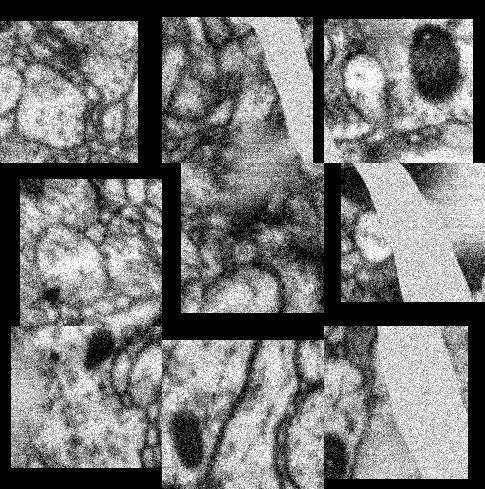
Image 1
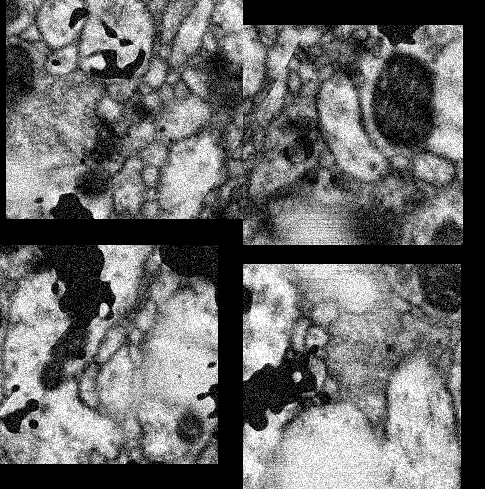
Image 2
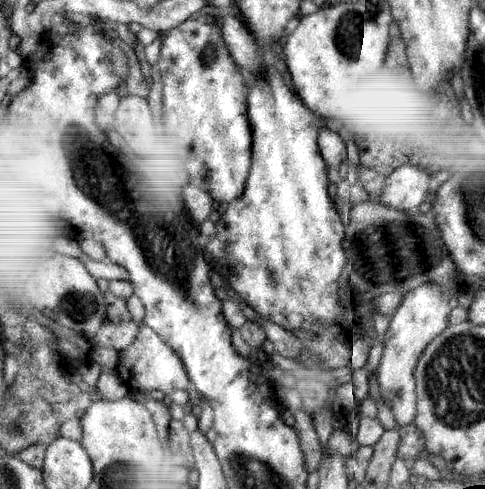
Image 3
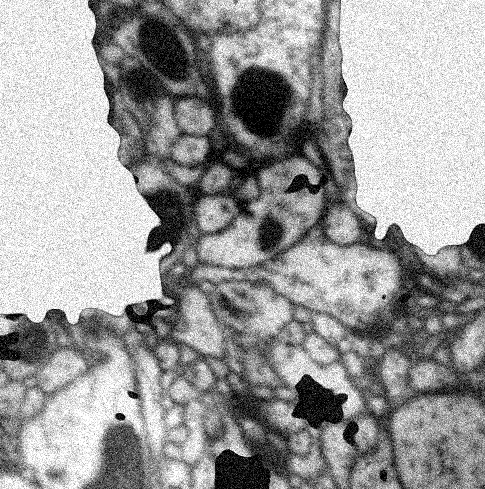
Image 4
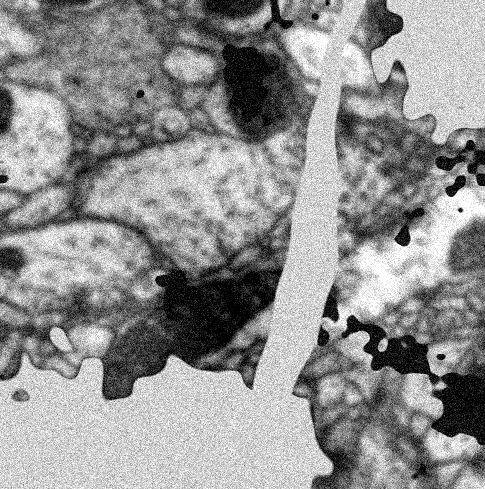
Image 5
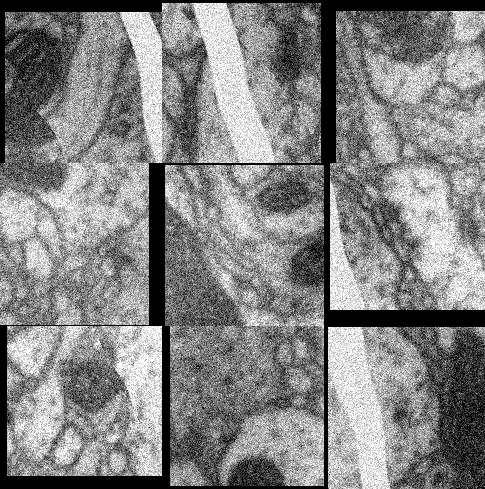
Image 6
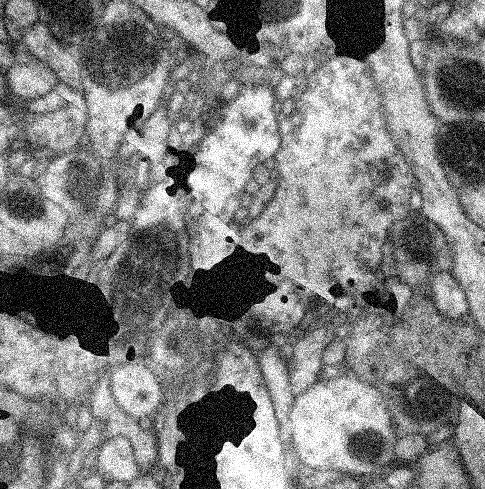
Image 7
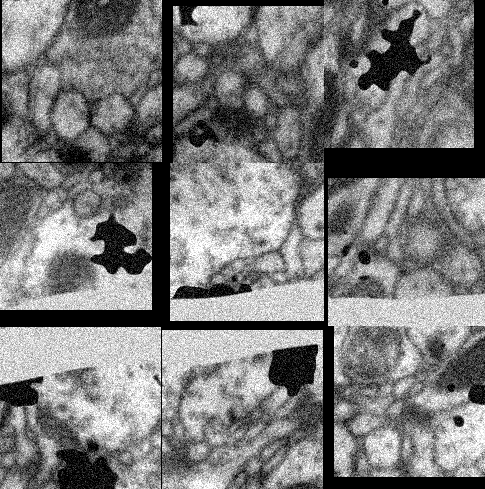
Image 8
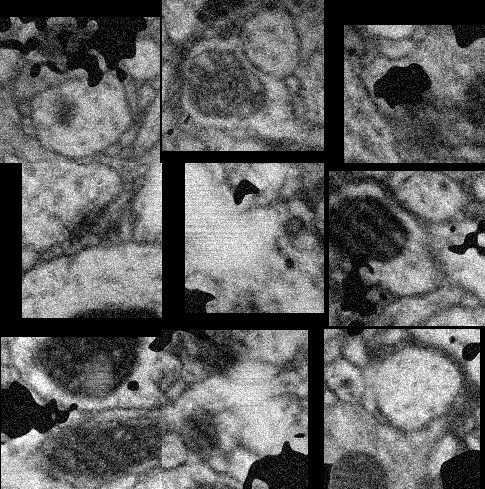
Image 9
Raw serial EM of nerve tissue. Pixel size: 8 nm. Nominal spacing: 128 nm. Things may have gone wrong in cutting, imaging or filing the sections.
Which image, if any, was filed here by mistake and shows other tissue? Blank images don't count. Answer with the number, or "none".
4

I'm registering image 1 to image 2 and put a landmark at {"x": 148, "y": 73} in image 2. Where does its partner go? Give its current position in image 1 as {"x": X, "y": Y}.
{"x": 86, "y": 143}

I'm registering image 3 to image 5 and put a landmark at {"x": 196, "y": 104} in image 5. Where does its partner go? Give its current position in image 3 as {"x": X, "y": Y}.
{"x": 378, "y": 189}

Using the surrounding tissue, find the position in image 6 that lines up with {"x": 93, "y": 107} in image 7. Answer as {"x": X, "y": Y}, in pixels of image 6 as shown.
{"x": 427, "y": 77}

